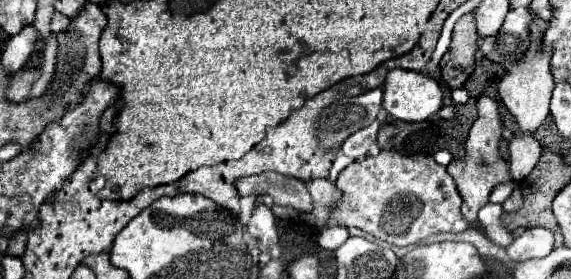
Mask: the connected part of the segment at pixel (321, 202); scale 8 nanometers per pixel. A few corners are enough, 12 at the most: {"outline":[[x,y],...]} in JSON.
{"outline":[[328,179],[308,183],[318,227],[326,227],[328,211],[342,199]]}

